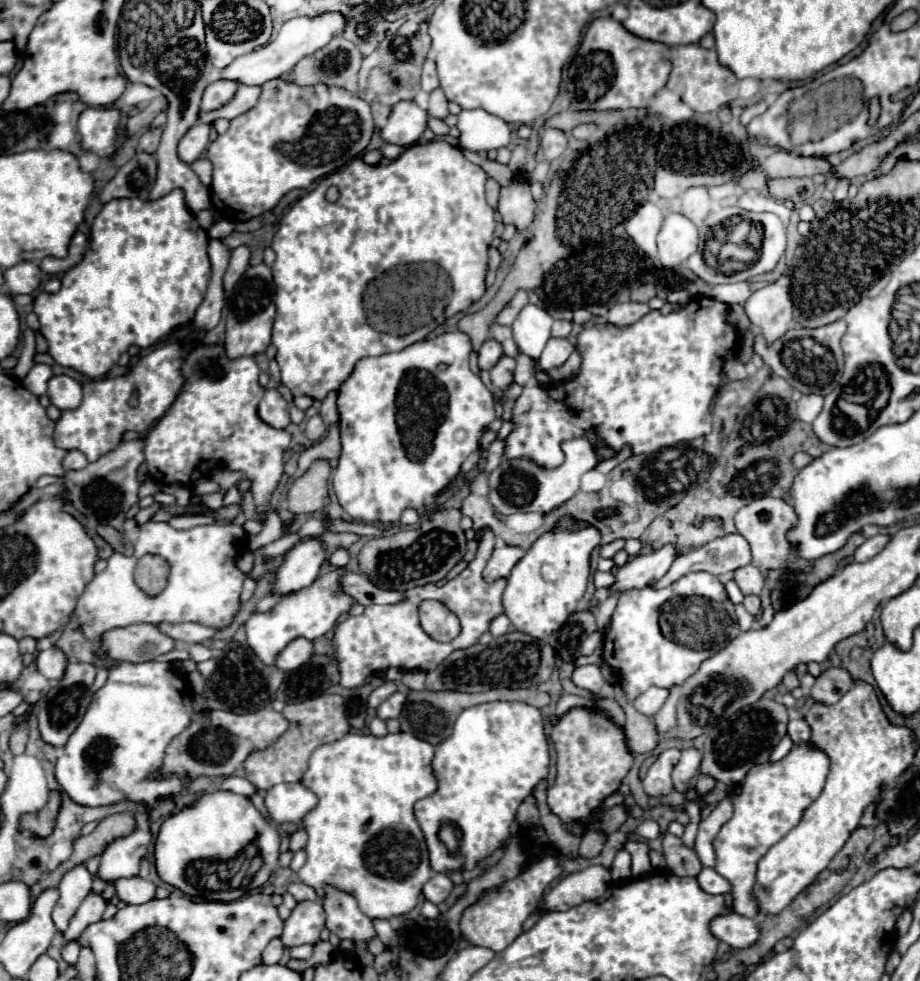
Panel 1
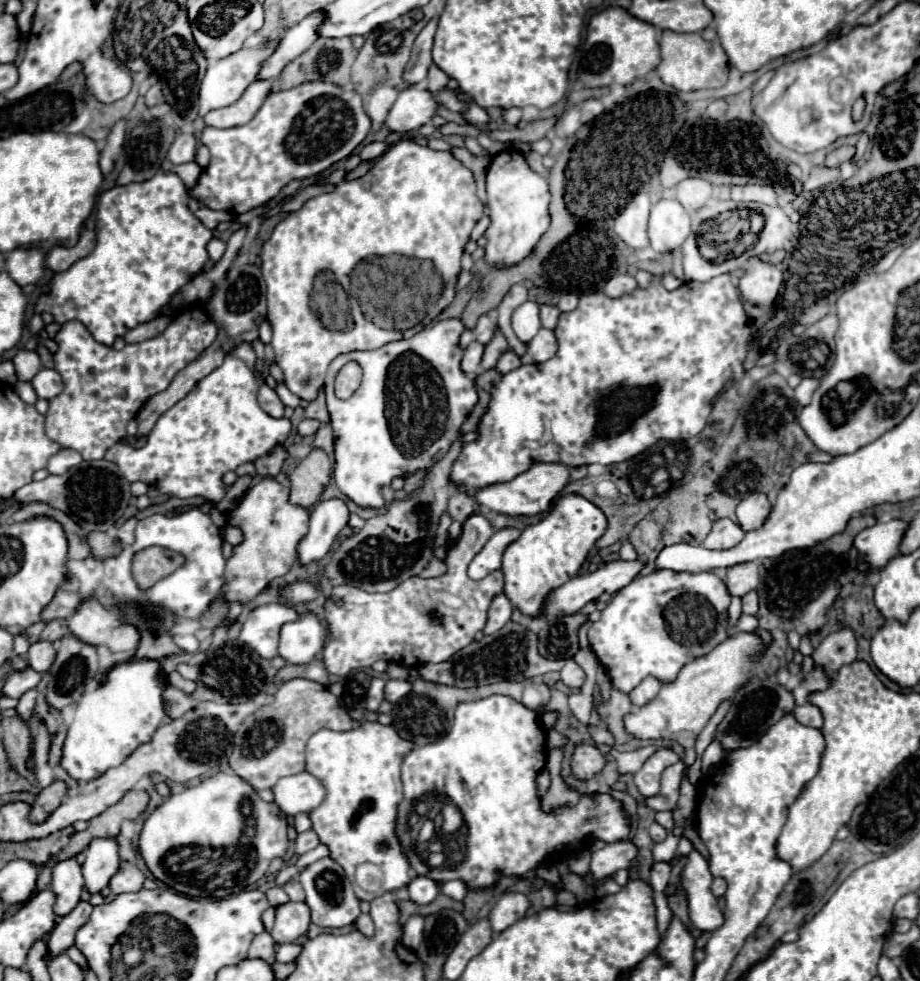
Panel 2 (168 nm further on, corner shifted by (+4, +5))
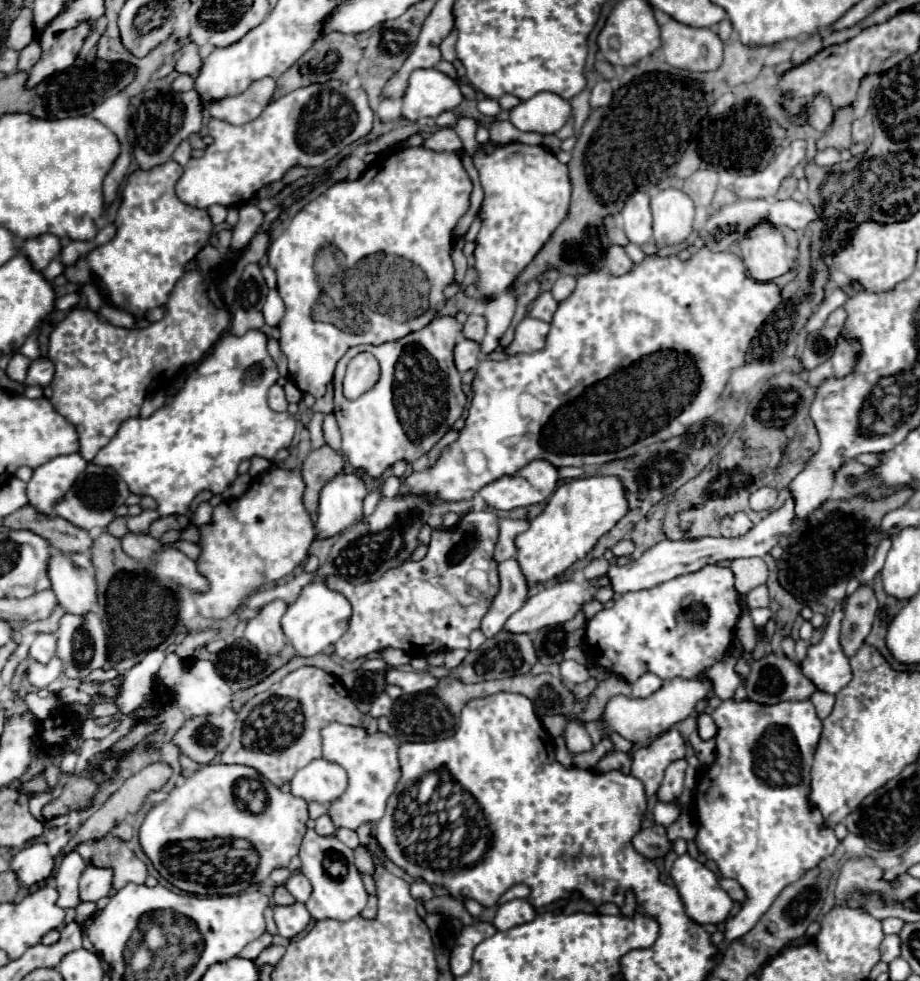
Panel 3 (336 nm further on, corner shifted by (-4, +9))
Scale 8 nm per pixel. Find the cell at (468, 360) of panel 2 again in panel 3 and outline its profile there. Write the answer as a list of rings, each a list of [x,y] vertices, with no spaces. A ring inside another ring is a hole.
[[[459,339],[453,349],[453,359],[455,359],[455,367],[459,373],[475,369],[481,359],[479,343],[471,341],[471,339]]]

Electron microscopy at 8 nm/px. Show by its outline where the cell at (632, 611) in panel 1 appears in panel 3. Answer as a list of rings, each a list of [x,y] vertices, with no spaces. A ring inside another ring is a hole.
[[[705,565],[695,573],[675,577],[649,591],[635,591],[621,595],[613,607],[601,609],[593,619],[585,623],[585,649],[593,663],[609,673],[621,675],[629,683],[635,683],[643,673],[655,673],[663,681],[673,677],[695,679],[705,673],[713,663],[723,659],[727,647],[735,637],[735,625],[739,619],[739,595],[733,587],[733,573],[723,565]]]

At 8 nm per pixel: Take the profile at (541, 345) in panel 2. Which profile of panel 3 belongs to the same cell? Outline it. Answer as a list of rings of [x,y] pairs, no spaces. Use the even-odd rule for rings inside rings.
[[[525,317],[517,327],[515,327],[515,337],[505,347],[507,355],[517,355],[517,353],[533,353],[545,347],[545,335],[549,333],[549,323]]]

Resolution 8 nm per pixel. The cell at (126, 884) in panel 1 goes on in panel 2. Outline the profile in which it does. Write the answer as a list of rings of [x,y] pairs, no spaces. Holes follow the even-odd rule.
[[[123,861],[119,871],[111,877],[109,881],[109,887],[115,895],[121,895],[121,893],[135,893],[143,887],[143,881],[145,881],[145,875],[133,865],[133,863],[127,863]]]

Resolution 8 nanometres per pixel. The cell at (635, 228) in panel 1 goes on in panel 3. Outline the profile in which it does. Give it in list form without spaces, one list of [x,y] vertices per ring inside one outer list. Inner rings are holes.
[[[633,193],[625,207],[621,209],[621,221],[625,235],[631,243],[643,245],[651,239],[653,229],[651,229],[651,211],[649,211],[649,195],[647,193]]]

